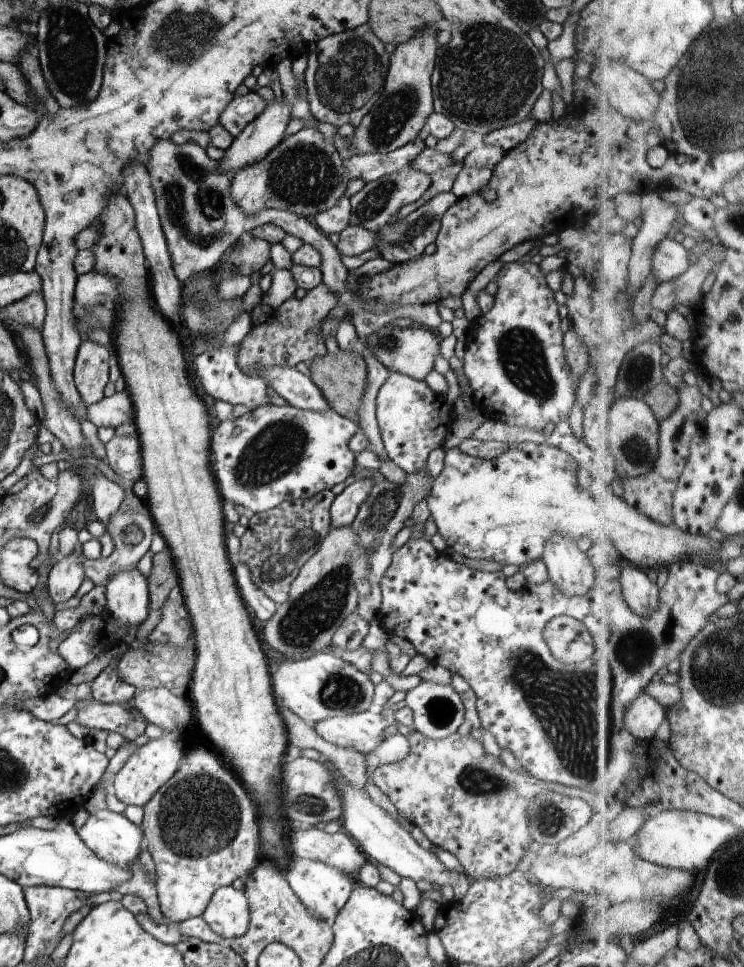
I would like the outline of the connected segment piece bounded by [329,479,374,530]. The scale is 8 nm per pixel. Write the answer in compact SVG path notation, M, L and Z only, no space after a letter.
M369 479L366 481L356 480L341 494L335 496L334 504L331 507L330 530L332 527L339 529L351 526L359 511L359 506L366 500L372 486L374 484Z

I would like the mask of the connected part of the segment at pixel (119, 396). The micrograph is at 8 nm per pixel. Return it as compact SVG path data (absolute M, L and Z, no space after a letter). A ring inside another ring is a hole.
M125 388L110 397L104 397L87 407L86 418L97 427L118 428L134 422L134 408L131 396Z

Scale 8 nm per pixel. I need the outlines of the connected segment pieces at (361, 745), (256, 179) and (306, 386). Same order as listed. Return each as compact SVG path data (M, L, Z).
M369 710L351 715L335 716L313 724L316 732L318 732L324 740L336 746L341 746L342 748L354 748L364 754L364 756L376 750L380 744L388 738L384 736L384 732L386 732L388 726L390 726L390 724L383 712L377 714L371 713Z
M304 127L292 136L285 136L259 163L238 169L231 179L230 194L232 200L248 215L255 215L264 209L289 210L313 222L319 212L340 204L348 180L338 149L326 142L318 129Z
M278 365L266 367L265 370L256 372L293 407L322 413L330 410L325 396L321 394L319 385L298 371L296 367Z

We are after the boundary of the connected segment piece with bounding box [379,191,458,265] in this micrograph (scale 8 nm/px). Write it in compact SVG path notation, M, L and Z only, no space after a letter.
M452 191L437 194L426 204L411 212L406 218L388 224L390 226L388 230L380 231L383 245L379 249L379 256L395 265L396 263L403 263L408 259L416 258L419 254L424 253L424 248L437 239L442 216L444 216L449 207L457 202L457 199Z

